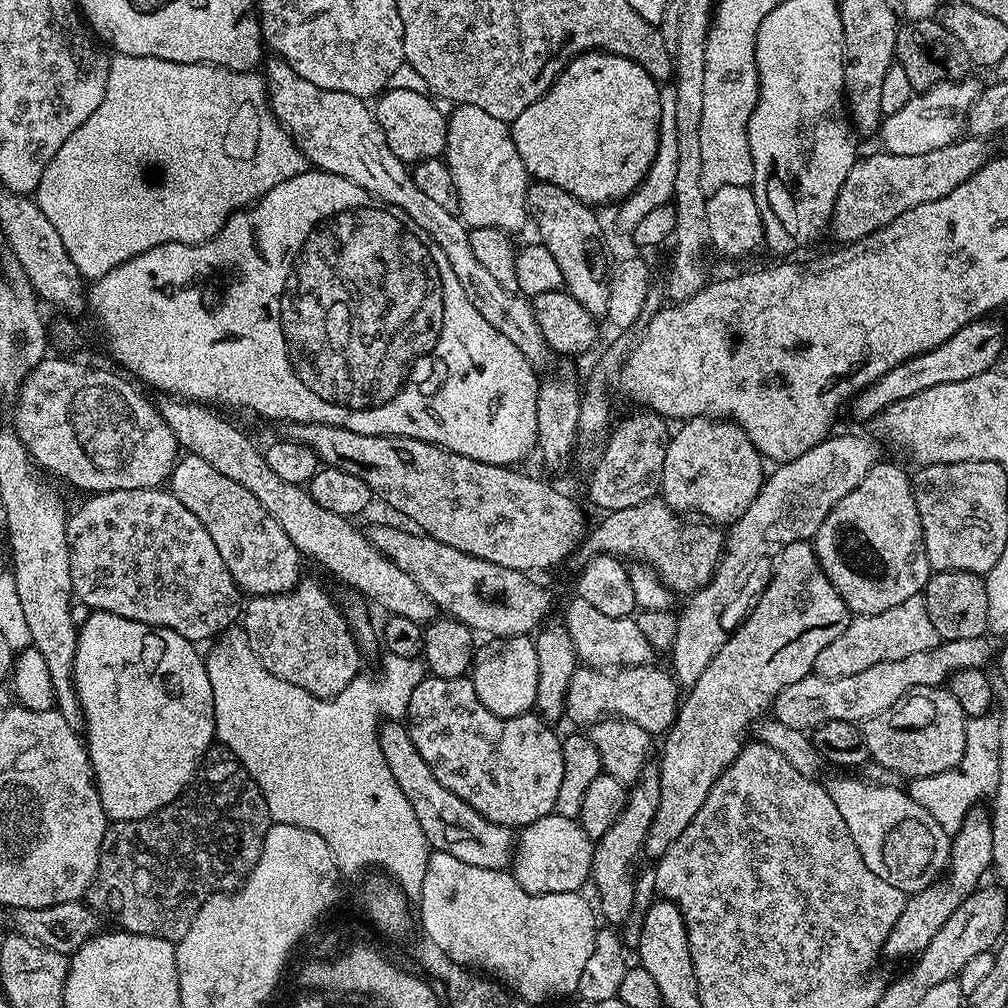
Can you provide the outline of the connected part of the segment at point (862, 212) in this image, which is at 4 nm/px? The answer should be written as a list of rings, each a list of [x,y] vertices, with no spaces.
[[[971,136],[955,140],[953,144],[947,144],[934,150],[926,150],[926,154],[890,154],[883,150],[877,150],[873,156],[861,155],[856,165],[846,174],[846,182],[838,190],[838,198],[834,202],[830,232],[837,236],[841,245],[853,244],[856,240],[866,238],[871,232],[878,232],[894,218],[906,214],[906,210],[914,210],[914,206],[922,206],[926,202],[938,202],[950,194],[975,174],[982,165],[990,159],[987,139]]]

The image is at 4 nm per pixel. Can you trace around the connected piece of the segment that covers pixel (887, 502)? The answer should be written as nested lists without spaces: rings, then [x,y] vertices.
[[[878,462],[869,470],[866,478],[826,514],[816,531],[814,547],[826,578],[830,578],[842,602],[846,602],[849,613],[858,616],[882,614],[882,610],[890,610],[890,606],[898,606],[898,602],[906,602],[906,598],[921,595],[928,585],[928,577],[933,575],[926,558],[918,506],[914,502],[912,476],[896,464]]]

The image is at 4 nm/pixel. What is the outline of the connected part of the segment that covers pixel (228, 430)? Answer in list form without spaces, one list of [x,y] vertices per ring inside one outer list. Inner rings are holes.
[[[164,398],[161,400],[164,401],[159,401],[160,413],[166,426],[170,426],[170,430],[174,430],[179,447],[187,453],[209,462],[210,466],[214,466],[220,474],[225,474],[226,478],[230,478],[231,481],[238,482],[239,485],[250,490],[258,498],[263,508],[282,526],[282,530],[294,542],[301,555],[310,556],[316,560],[346,585],[356,588],[363,595],[361,597],[371,605],[375,606],[376,604],[382,608],[387,615],[410,618],[421,626],[427,625],[437,615],[438,609],[433,604],[432,599],[422,590],[422,586],[418,586],[418,582],[414,582],[414,578],[410,578],[410,574],[406,574],[406,570],[399,569],[394,562],[390,562],[385,555],[381,554],[369,542],[367,535],[353,525],[355,523],[349,517],[323,509],[322,506],[318,505],[318,502],[314,501],[305,487],[282,482],[278,478],[278,474],[271,470],[269,464],[265,462],[263,451],[259,447],[256,449],[255,442],[238,425],[231,424],[226,417],[216,413],[219,411],[213,410],[202,402],[189,402],[183,398]]]

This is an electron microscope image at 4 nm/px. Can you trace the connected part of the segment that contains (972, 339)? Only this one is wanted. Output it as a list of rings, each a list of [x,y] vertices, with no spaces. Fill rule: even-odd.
[[[996,318],[972,320],[958,334],[951,336],[942,346],[934,346],[934,350],[912,356],[906,362],[894,366],[875,380],[869,388],[864,388],[851,401],[850,408],[860,420],[879,417],[891,404],[905,400],[914,394],[922,394],[922,390],[930,390],[930,386],[946,386],[946,382],[966,382],[966,378],[978,378],[978,374],[993,371],[997,367],[996,359],[1004,352],[1004,324]]]

